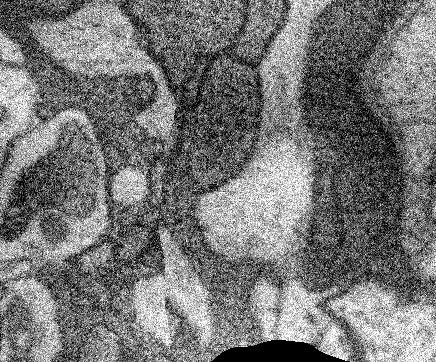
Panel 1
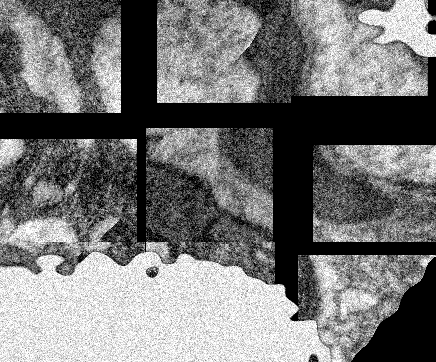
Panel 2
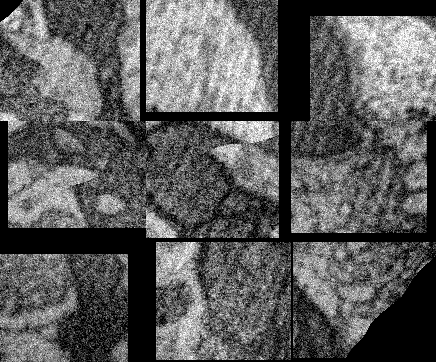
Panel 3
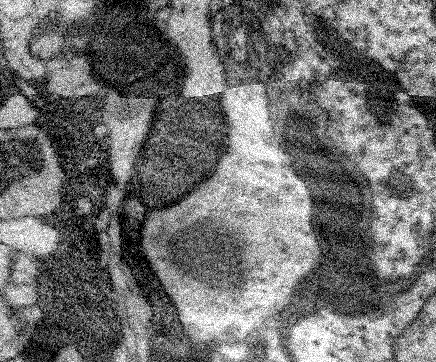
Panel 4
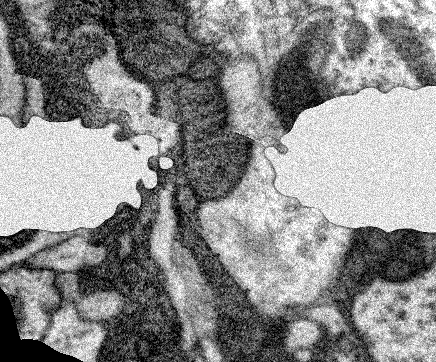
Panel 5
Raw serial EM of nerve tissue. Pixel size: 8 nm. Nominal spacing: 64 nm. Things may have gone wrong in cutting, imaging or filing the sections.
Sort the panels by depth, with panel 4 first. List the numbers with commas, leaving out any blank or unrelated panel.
4, 5, 3, 2, 1

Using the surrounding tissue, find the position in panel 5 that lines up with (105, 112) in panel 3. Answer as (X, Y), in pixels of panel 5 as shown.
(189, 242)

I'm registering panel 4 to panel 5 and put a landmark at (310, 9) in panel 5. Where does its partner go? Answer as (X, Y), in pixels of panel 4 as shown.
(285, 35)

